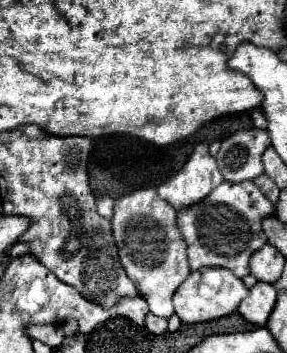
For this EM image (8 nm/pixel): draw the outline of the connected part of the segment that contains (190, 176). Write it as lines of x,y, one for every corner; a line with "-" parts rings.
198,144
184,168
158,186
158,194
176,210
184,210
204,200
220,182
224,182
224,178
218,170
216,158
208,154
208,144

